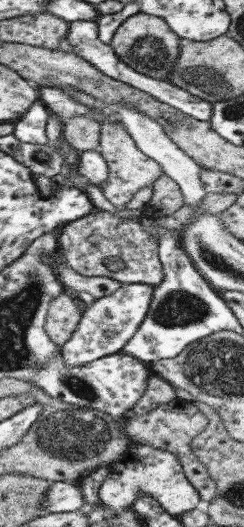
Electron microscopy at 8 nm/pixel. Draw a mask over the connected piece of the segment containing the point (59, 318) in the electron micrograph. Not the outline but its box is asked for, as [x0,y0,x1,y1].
[44,290,85,347]

